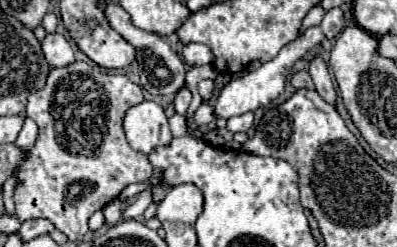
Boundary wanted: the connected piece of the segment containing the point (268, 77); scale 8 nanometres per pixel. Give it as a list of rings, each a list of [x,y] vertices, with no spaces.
[[[311,26],[311,28],[307,28],[301,36],[297,36],[293,42],[285,44],[285,46],[281,48],[281,52],[279,52],[273,60],[261,64],[257,70],[253,70],[253,72],[249,72],[249,74],[245,74],[245,76],[239,76],[239,78],[231,80],[231,82],[221,90],[219,98],[215,100],[215,116],[217,116],[217,118],[231,118],[231,116],[245,114],[245,112],[249,112],[249,110],[257,110],[257,108],[261,108],[261,106],[271,104],[275,98],[281,96],[281,92],[285,92],[285,82],[287,82],[287,78],[291,76],[293,64],[295,64],[297,60],[301,60],[303,54],[307,54],[311,48],[319,46],[321,40],[325,40],[321,28],[319,28],[319,26]]]

